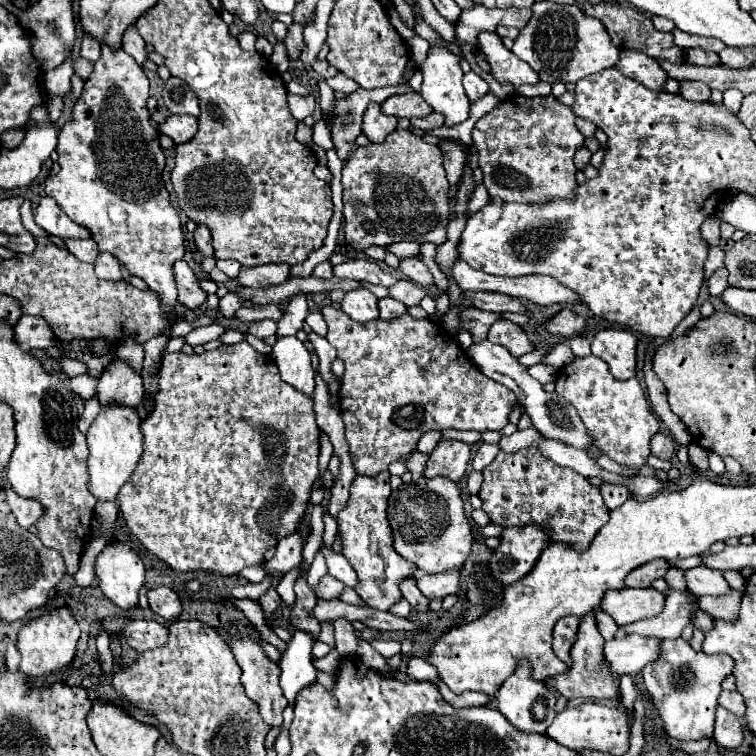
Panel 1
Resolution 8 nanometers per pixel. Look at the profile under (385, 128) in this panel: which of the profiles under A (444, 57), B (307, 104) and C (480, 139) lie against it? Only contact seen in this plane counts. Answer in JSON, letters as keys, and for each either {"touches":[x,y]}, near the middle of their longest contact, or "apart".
{"A":"apart","B":"apart","C":"apart"}

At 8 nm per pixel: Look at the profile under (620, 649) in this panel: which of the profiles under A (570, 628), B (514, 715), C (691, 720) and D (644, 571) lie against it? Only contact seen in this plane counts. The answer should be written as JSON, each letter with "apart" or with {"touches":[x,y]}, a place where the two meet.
{"A":"apart","B":"apart","C":{"touches":[653,659]},"D":"apart"}

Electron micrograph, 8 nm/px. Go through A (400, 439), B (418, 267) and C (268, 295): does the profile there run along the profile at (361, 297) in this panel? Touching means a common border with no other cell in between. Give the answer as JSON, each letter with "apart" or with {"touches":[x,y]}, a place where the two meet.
{"A":{"touches":[356,320]},"B":"apart","C":{"touches":[353,289]}}

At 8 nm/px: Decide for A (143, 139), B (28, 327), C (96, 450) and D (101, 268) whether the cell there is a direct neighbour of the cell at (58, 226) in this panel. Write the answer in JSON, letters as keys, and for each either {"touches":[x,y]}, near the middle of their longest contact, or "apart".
{"A":{"touches":[68,215]},"B":"apart","C":"apart","D":"apart"}

